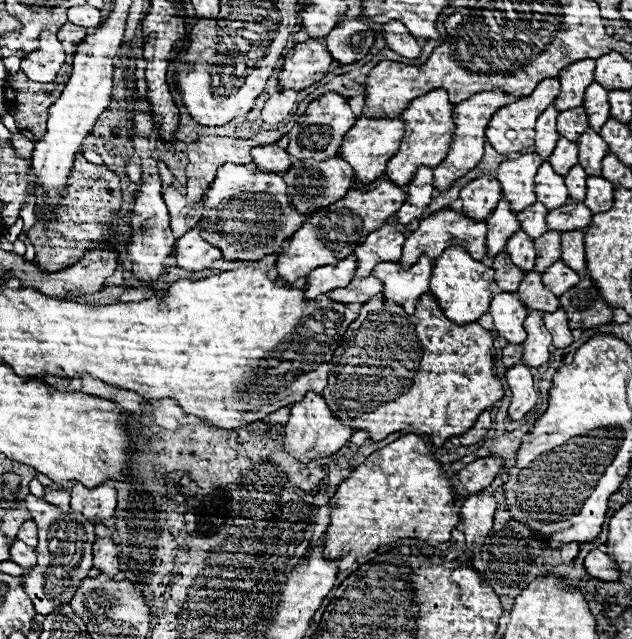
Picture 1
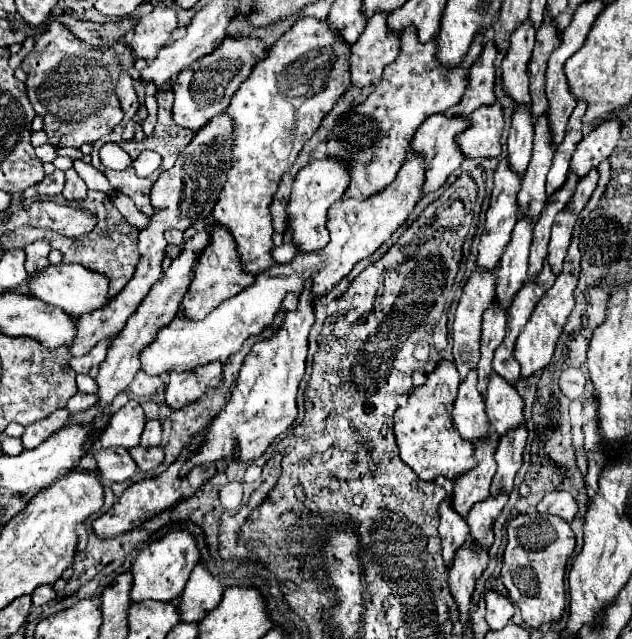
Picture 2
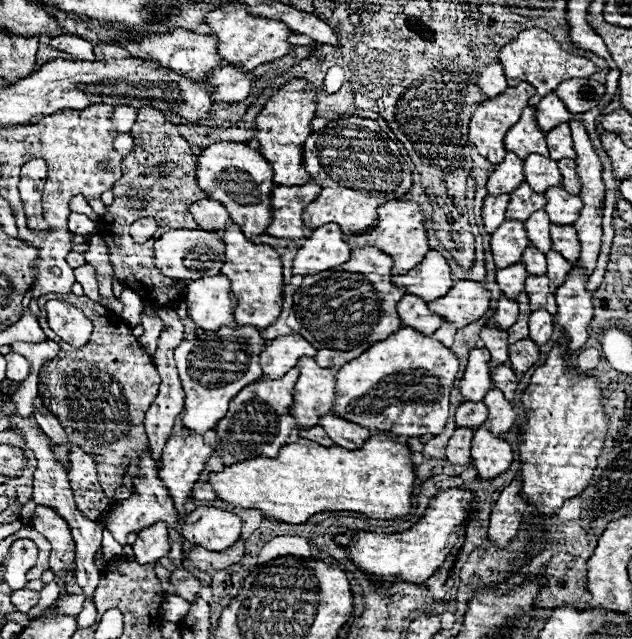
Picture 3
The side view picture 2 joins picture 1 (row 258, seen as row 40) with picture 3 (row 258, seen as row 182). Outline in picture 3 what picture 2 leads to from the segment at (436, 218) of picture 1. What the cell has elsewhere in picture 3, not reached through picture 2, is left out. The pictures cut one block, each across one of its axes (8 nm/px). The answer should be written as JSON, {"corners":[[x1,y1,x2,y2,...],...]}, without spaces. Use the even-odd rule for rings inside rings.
{"corners":[[356,248,348,262,342,266,336,266,332,270,324,270,312,276,304,278,304,284,300,286,300,292,294,294,294,312,300,322,300,336,306,338,314,348,316,356,314,360,324,368,340,368,348,364,350,360,358,358,362,352,366,352,372,344,386,340,392,332,400,328,400,318,396,312,396,304,406,294,402,288,392,286,390,274,392,270,392,258,376,248]]}

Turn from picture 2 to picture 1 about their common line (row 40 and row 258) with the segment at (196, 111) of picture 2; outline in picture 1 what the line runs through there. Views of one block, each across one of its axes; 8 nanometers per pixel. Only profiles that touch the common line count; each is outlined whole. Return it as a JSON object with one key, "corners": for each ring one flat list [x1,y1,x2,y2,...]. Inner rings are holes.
{"corners":[[224,164,212,186,204,192,204,212,198,220,202,238,222,250,222,258,232,260,262,260,278,252,288,236,306,220,298,214,286,194,286,184,280,174,260,172,246,164]]}

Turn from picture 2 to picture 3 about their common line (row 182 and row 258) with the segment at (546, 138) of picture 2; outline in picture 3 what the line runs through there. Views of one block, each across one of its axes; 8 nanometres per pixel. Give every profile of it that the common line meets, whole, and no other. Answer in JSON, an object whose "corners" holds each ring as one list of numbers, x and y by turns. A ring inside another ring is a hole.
{"corners":[[528,246,528,248,524,250,524,254,522,254,522,264,526,266,528,274,532,274,532,276,536,276,536,274,546,274,546,258,544,258,544,254,542,254,538,248,534,248,534,246]]}

